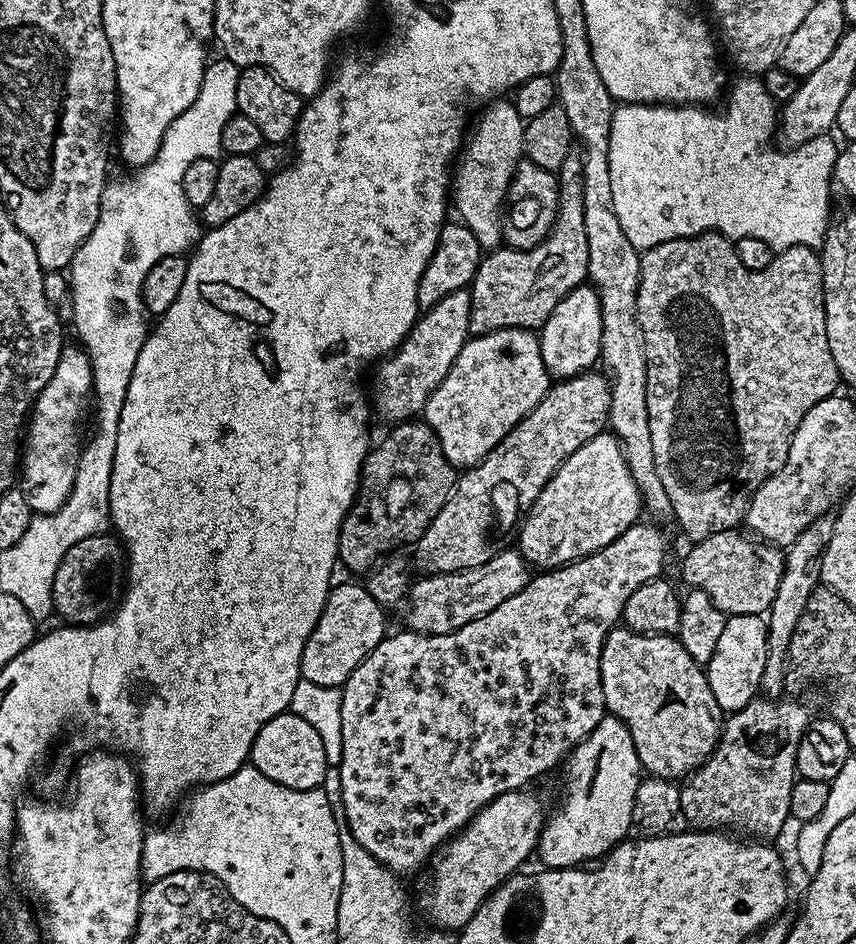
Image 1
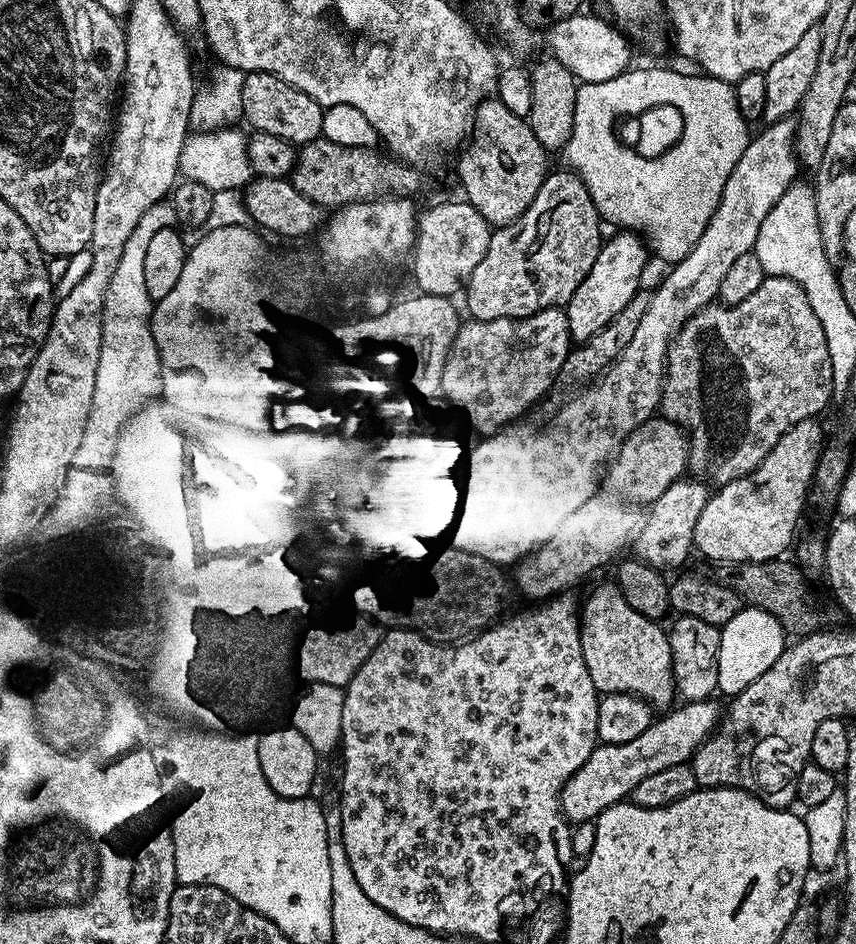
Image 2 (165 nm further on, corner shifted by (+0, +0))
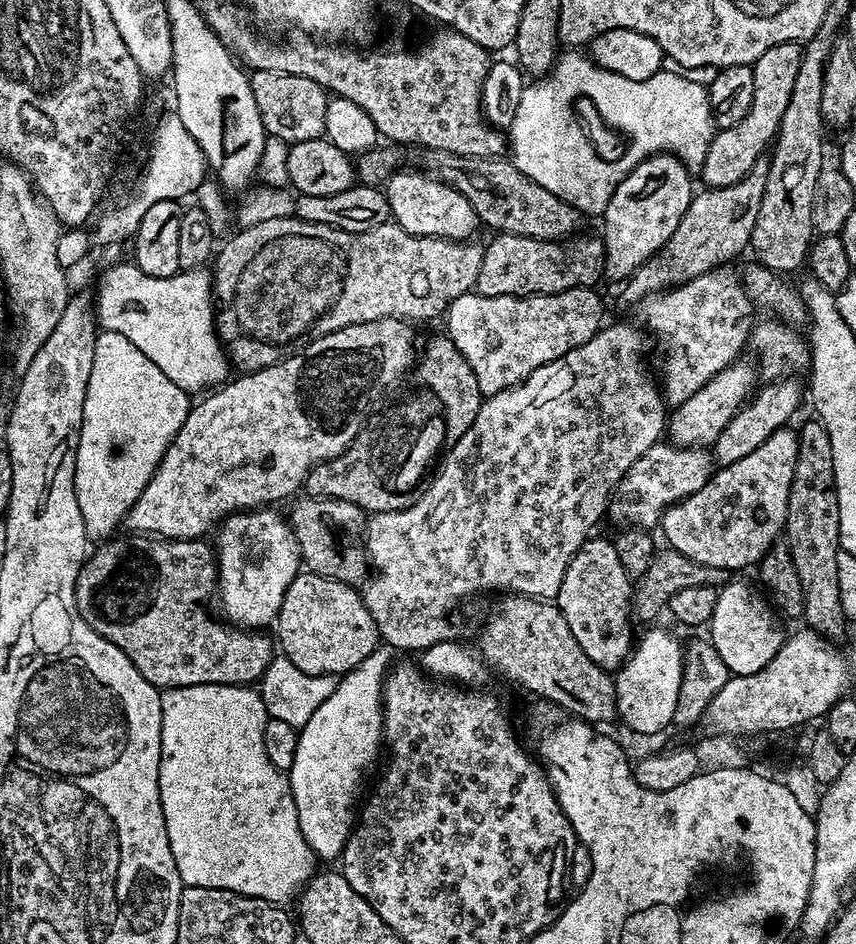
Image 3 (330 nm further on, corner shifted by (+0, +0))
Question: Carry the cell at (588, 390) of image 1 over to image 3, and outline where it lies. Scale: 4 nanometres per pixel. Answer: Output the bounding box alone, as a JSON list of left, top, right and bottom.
[620,158,768,306]

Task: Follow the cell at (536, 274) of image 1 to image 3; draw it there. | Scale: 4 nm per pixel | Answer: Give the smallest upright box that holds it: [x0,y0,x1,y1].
[475,234,604,296]

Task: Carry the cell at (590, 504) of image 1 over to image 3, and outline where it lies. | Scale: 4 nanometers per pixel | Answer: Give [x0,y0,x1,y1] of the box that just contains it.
[666,358,757,448]

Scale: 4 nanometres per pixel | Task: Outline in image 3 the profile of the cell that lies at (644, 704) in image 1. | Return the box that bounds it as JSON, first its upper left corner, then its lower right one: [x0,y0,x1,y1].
[554,539,634,669]

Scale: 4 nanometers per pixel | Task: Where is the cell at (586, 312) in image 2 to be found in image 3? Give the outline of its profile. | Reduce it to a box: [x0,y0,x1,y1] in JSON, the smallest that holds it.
[602,154,694,282]

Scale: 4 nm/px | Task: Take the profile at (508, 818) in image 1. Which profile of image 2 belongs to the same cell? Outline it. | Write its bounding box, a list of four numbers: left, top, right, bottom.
[560,698,722,825]

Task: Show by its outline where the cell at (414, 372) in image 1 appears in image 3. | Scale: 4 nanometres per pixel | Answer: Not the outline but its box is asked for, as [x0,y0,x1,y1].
[127,316,418,540]

